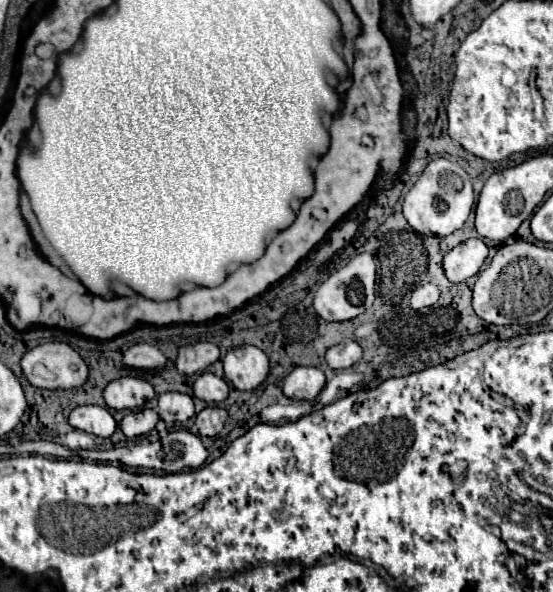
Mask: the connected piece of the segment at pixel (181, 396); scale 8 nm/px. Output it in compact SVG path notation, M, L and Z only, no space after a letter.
M168 391L158 397L158 413L162 421L188 421L194 415L192 397L186 393Z

